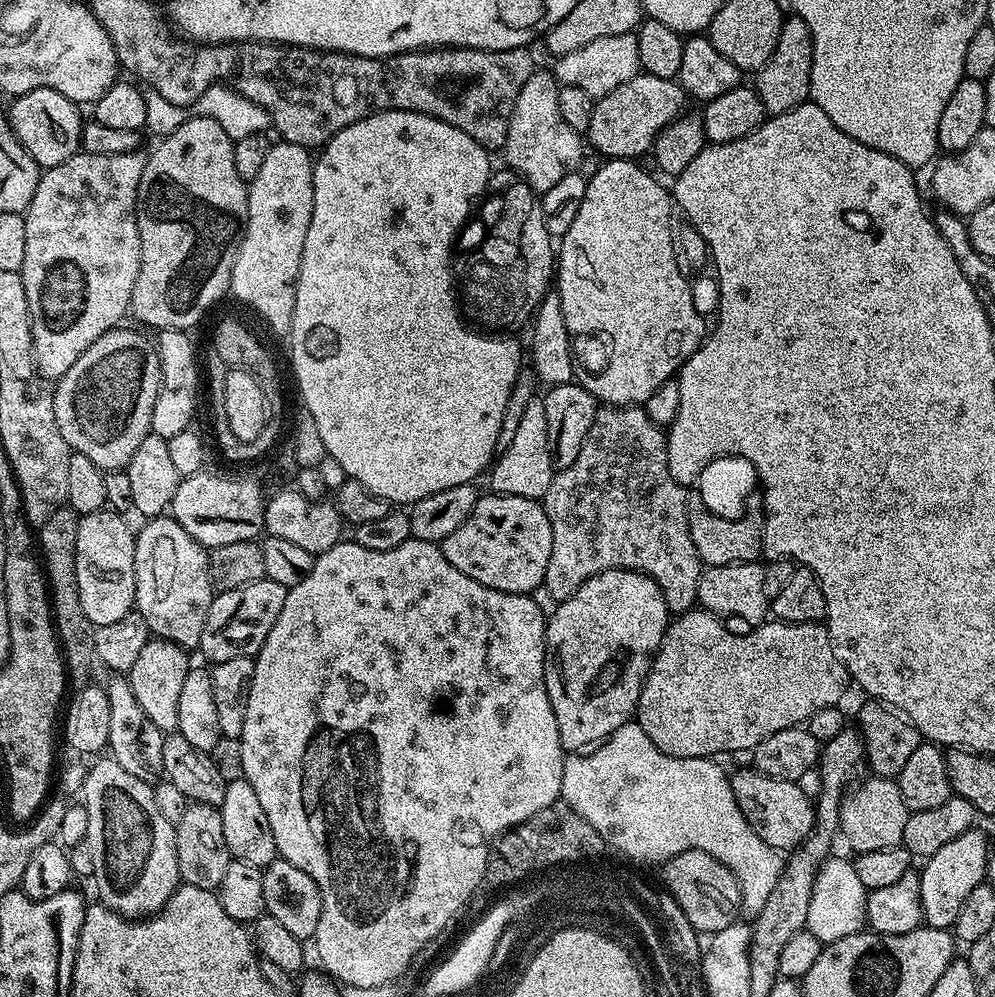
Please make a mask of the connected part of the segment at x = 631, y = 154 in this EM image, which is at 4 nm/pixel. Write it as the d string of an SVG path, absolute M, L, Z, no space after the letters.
M641 74L622 82L618 90L599 97L590 117L586 140L601 152L601 157L613 160L631 160L647 153L656 142L656 136L667 124L674 122L685 111L686 93L676 80L654 78Z

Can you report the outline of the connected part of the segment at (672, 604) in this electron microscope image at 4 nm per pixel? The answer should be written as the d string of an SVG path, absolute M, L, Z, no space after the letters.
M601 407L586 434L586 442L582 442L582 450L578 450L578 458L553 475L542 503L552 531L550 562L542 586L558 602L570 598L586 578L594 578L602 570L625 568L654 578L666 598L669 613L683 614L697 603L702 561L690 538L688 492L670 474L665 429L650 422L643 407Z

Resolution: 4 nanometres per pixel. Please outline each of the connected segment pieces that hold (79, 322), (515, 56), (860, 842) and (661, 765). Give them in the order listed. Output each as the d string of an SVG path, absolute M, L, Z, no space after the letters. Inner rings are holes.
M83 150L75 156L66 158L53 168L43 169L40 173L40 181L34 190L34 198L30 198L30 206L23 213L26 222L26 258L22 258L22 266L19 274L22 278L22 286L26 286L26 298L30 306L30 322L32 323L32 359L37 373L40 372L49 382L55 382L82 358L82 354L102 334L106 334L111 328L117 327L125 315L129 315L134 294L134 282L138 282L138 270L140 269L140 239L138 238L138 222L136 221L136 195L138 194L138 182L142 178L145 157L139 151L126 154L90 154Z
M256 44L256 60L244 68L244 76L252 80L246 87L246 94L262 110L272 116L272 128L280 131L285 141L309 150L319 149L328 139L346 126L358 122L375 112L402 110L414 114L426 114L438 118L474 138L483 148L503 149L506 134L510 130L510 114L514 114L514 102L518 102L518 90L526 86L526 78L534 70L532 56L527 47L511 48L505 52L487 54L465 54L460 50L417 50L401 52L383 60L367 60L365 56L351 56L345 52L318 52L311 48L289 48L275 44ZM443 80L476 80L460 100L455 100L446 89L440 88Z
M873 775L872 780L868 779L861 779L840 803L839 835L848 839L849 846L856 854L901 847L910 815L906 802L902 802L902 790L895 779L878 775Z
M635 722L618 726L618 730L611 732L608 739L599 746L585 751L583 754L569 755L564 761L560 795L563 803L572 807L574 814L586 818L586 822L590 822L590 826L594 826L594 830L598 830L598 834L604 839L609 849L614 850L614 848L617 848L622 855L629 856L632 860L645 860L648 864L660 866L674 854L685 852L688 848L706 850L706 854L710 854L710 858L722 862L722 866L729 868L734 874L734 878L738 880L740 906L745 913L749 912L749 917L756 917L762 910L762 906L766 906L766 898L770 898L770 890L774 890L774 886L779 882L783 873L785 861L782 859L781 853L775 848L766 846L766 842L762 842L762 838L758 838L758 834L754 834L754 830L750 830L750 822L746 822L742 810L738 810L738 802L734 798L734 790L732 789L729 773L727 771L724 773L724 768L720 765L720 762L706 756L702 758L674 758L673 756L662 754L662 750L658 750L654 746L654 742L650 742L650 738L646 738L646 730L642 730L642 726Z

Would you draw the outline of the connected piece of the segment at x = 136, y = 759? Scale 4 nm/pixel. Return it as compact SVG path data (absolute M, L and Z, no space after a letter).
M114 674L105 685L107 700L110 702L110 738L108 750L111 759L118 762L125 771L133 774L134 778L140 778L148 783L155 783L163 775L162 766L162 742L164 733L157 726L149 722L143 713L138 700L134 696L125 675Z

